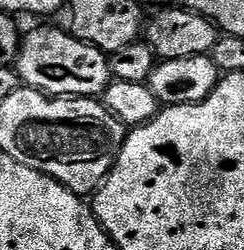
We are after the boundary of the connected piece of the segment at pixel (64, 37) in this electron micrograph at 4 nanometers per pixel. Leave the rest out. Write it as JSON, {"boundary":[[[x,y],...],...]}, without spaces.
{"boundary":[[[34,28],[23,35],[16,71],[25,87],[55,98],[98,98],[112,79],[107,53],[58,28]]]}

